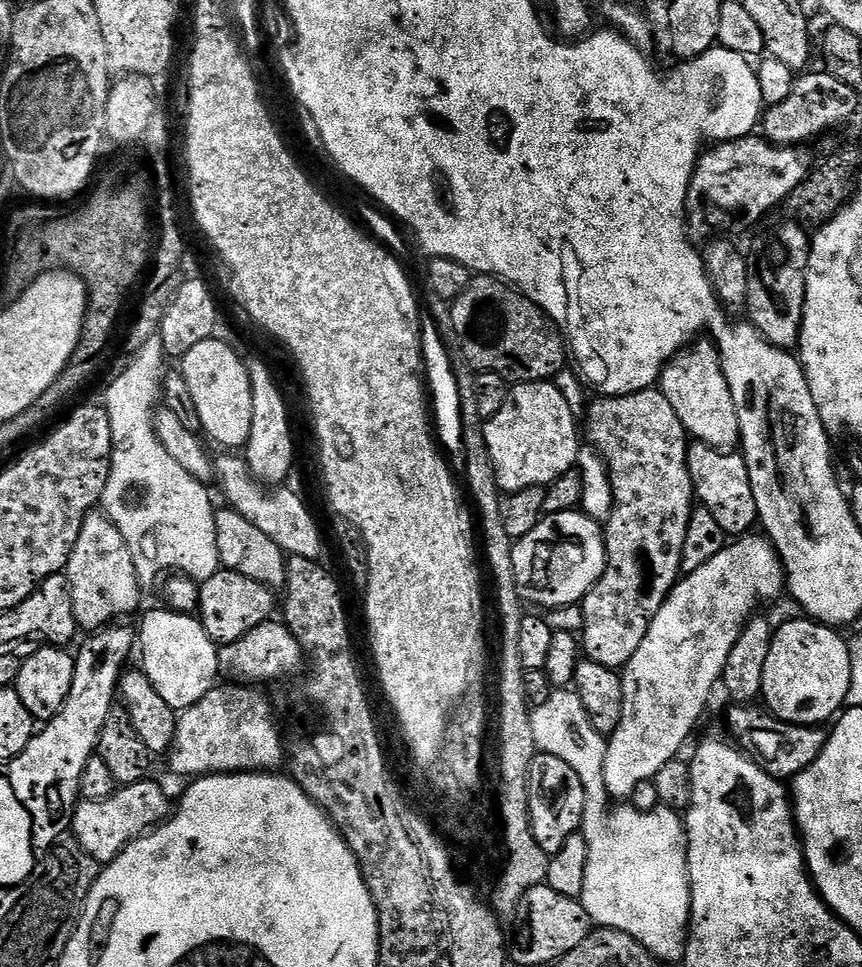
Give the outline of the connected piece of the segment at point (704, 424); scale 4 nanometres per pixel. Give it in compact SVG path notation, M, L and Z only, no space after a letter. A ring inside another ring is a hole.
M697 339L670 360L660 375L658 387L666 394L666 398L670 398L674 414L678 414L678 419L693 441L721 450L732 450L739 445L738 410L720 365L720 351L711 339Z

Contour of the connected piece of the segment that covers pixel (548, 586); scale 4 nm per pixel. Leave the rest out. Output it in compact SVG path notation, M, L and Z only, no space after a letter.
M580 510L553 516L545 515L544 519L538 522L538 526L530 530L530 534L513 543L512 557L514 558L514 578L521 600L529 605L537 604L540 607L537 609L540 610L567 604L580 604L586 593L596 585L597 578L604 573L604 534L601 525Z

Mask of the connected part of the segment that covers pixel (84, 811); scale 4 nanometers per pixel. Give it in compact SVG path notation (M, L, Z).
M145 778L117 787L112 796L101 800L81 799L72 811L71 835L94 858L96 863L107 866L128 844L148 835L153 828L160 827L170 815L168 796L160 784Z

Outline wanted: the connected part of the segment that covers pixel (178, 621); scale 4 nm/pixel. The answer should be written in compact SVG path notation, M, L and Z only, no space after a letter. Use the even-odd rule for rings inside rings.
M159 607L146 613L144 621L138 624L138 652L144 655L142 670L171 708L183 710L206 698L210 689L217 687L218 645L208 637L195 615Z

